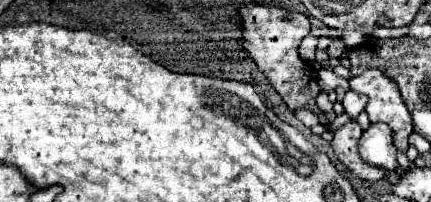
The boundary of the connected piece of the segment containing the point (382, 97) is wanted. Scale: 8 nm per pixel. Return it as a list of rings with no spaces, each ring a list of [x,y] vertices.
[[[369,69],[359,77],[351,77],[349,85],[353,91],[365,93],[369,97],[365,111],[369,113],[371,123],[377,123],[377,121],[387,123],[393,129],[395,147],[405,153],[407,137],[413,131],[413,125],[397,85],[377,69]]]

